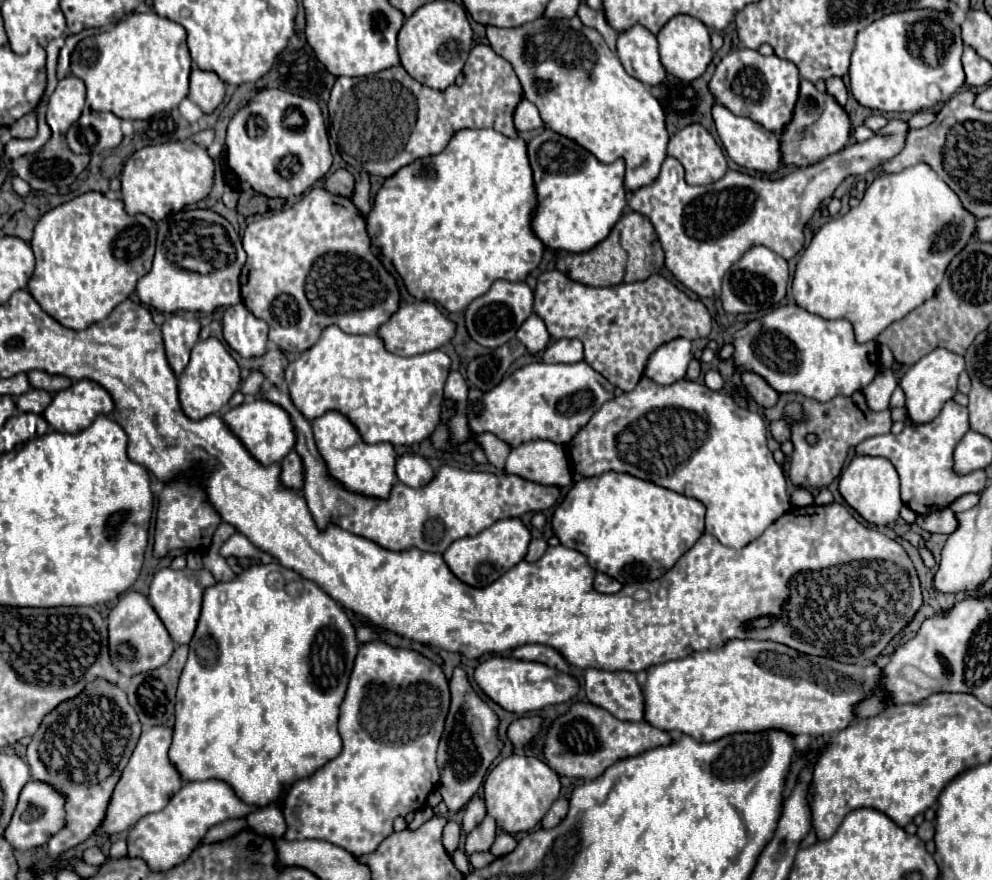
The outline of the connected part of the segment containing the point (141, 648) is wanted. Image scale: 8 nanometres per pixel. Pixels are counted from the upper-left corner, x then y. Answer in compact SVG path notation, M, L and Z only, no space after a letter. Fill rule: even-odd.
M128 590L126 594L122 594L106 620L108 620L108 632L110 632L110 658L114 666L120 670L120 674L130 678L134 674L160 668L172 656L174 642L168 630L164 628L162 620L150 606L148 598L142 596L140 592Z

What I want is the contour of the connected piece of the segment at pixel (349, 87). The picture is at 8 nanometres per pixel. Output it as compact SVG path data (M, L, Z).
M478 44L472 48L466 64L464 64L464 84L450 86L444 92L432 90L414 78L402 66L394 66L370 76L362 78L346 78L340 76L332 88L328 112L330 112L330 128L336 130L338 136L338 152L344 162L354 166L356 170L366 170L372 176L392 176L402 166L414 162L416 158L424 158L430 154L438 154L446 148L450 138L464 128L492 128L508 138L516 138L518 132L512 124L514 108L522 100L522 86L512 70L510 62L500 58L490 46Z

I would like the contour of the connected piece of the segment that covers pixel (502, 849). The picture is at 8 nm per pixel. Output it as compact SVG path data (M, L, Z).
M500 832L500 834L496 836L496 840L494 840L490 852L498 858L498 856L504 856L504 854L512 852L514 848L516 848L516 840L514 840L514 836L512 836L512 834L506 834L506 832Z

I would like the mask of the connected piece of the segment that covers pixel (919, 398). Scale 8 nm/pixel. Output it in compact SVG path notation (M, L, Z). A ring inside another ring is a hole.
M936 348L934 352L930 352L928 356L924 356L914 366L908 368L908 372L900 380L900 388L904 390L906 410L908 410L908 418L912 420L912 424L916 426L928 424L940 414L944 402L954 398L956 382L962 370L964 370L964 356L948 352L944 348Z

